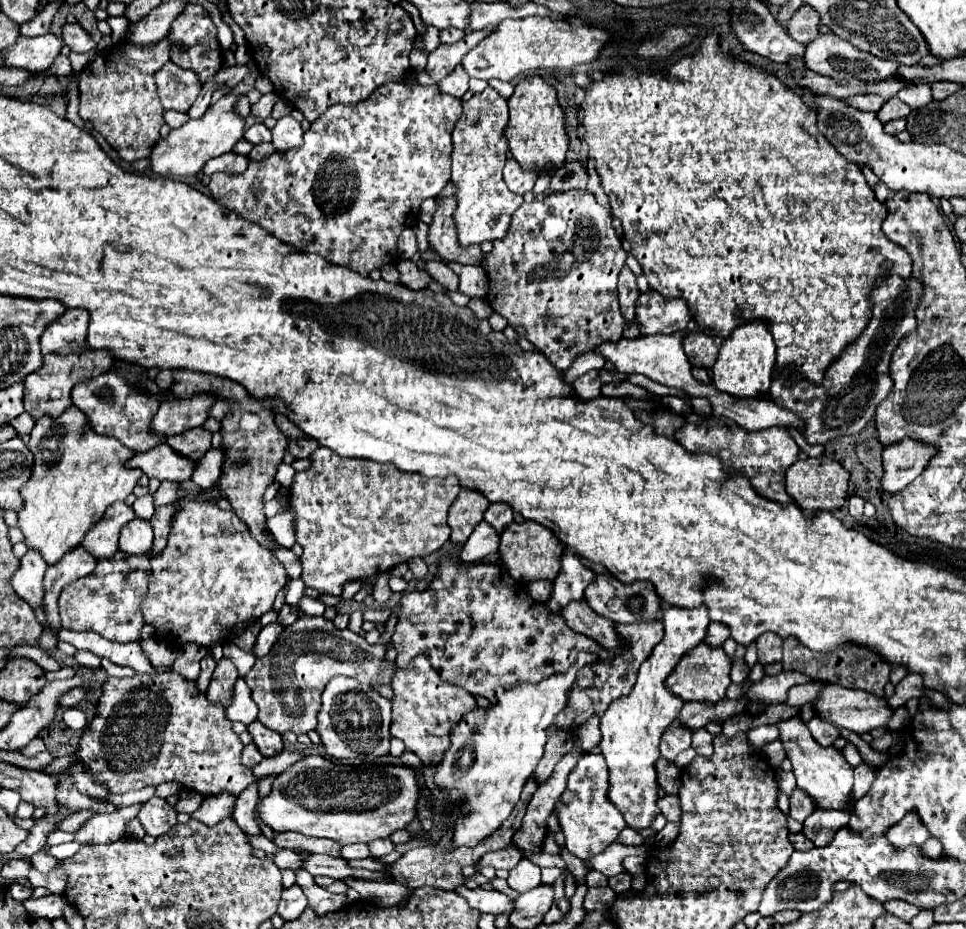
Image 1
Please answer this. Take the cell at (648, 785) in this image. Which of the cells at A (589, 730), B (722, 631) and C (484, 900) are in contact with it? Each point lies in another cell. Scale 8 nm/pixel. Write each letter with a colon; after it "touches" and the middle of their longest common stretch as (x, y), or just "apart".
A: touches (600, 731)
B: touches (706, 631)
C: apart

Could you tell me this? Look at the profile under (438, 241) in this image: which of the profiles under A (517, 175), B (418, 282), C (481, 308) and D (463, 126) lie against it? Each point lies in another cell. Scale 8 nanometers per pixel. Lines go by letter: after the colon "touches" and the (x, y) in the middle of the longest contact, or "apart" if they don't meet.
A: apart
B: apart
C: apart
D: touches (453, 220)

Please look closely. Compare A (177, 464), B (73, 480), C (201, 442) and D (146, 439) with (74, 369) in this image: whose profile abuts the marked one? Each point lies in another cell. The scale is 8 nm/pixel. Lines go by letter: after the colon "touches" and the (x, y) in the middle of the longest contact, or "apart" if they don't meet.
A: apart
B: touches (54, 416)
C: apart
D: touches (87, 379)

